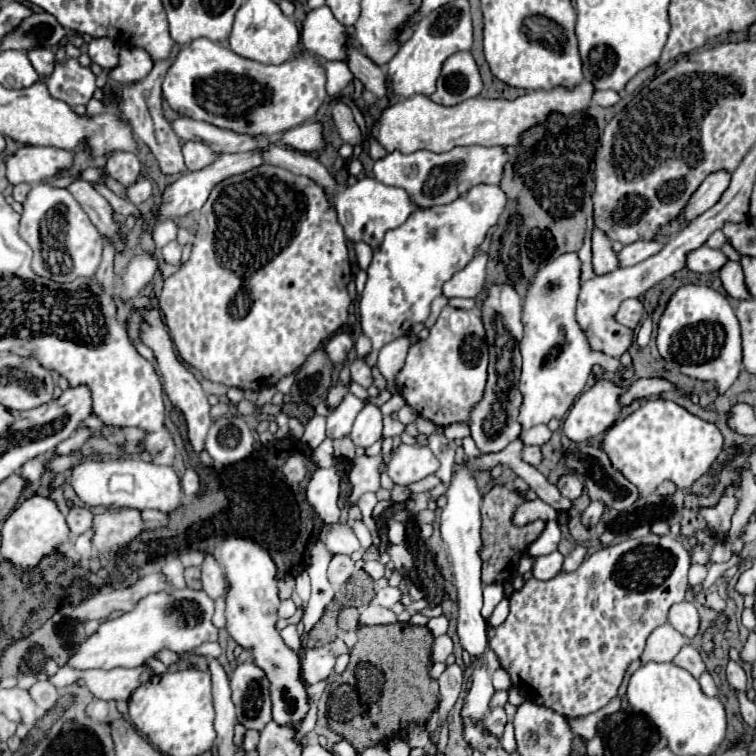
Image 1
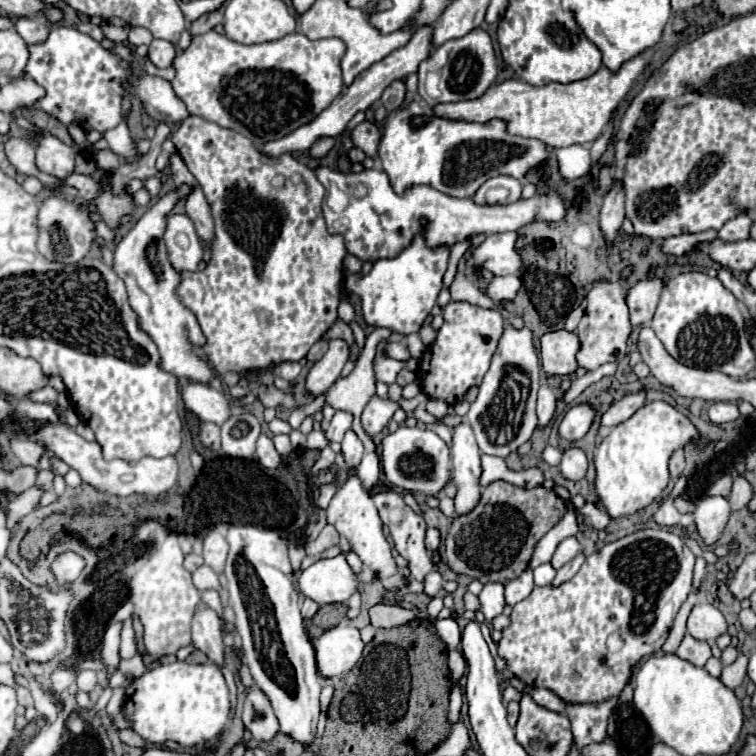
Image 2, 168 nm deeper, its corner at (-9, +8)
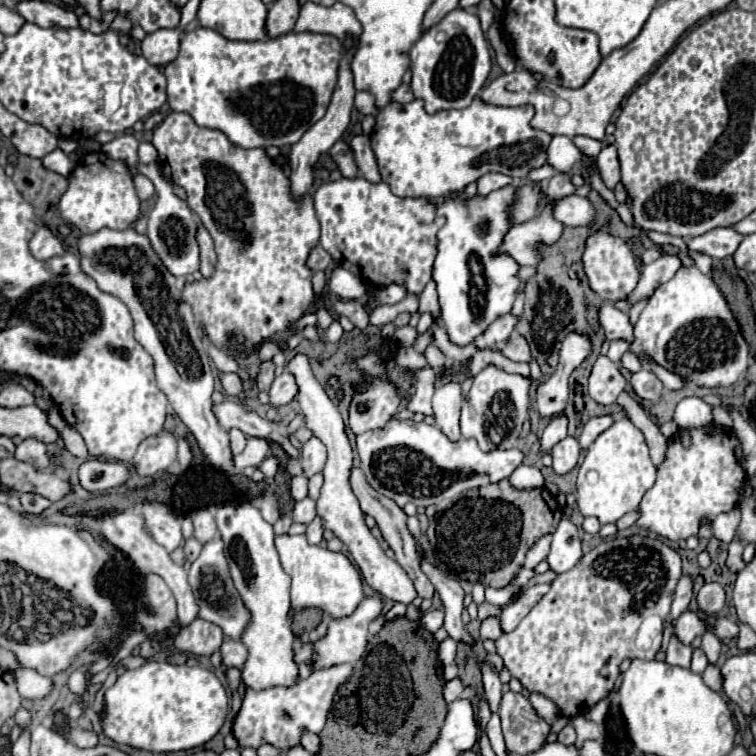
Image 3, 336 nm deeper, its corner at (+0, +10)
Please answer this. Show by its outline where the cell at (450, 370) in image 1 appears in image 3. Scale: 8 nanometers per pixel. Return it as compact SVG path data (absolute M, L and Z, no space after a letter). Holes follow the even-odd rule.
M511 314L499 316L481 336L477 336L475 346L479 350L485 350L485 348L493 348L497 344L503 344L511 336L511 332L515 328L515 322L517 322L517 318L511 316Z

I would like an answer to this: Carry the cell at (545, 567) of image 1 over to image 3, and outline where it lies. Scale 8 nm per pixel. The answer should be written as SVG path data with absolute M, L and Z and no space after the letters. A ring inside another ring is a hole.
M563 518L553 534L551 550L547 556L551 570L557 574L571 570L579 562L581 554L581 538L577 534L577 528L567 518Z

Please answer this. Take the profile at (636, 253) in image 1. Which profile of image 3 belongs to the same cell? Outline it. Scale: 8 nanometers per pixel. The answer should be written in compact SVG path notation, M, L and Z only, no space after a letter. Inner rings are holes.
M713 228L701 236L687 240L685 244L691 252L701 252L711 256L713 260L721 260L731 256L741 240L743 236L737 234L733 228Z

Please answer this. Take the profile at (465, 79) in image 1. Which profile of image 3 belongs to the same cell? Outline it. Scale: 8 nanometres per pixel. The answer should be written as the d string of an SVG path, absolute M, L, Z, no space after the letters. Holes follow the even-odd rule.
M455 8L437 26L427 30L411 48L411 88L415 98L425 102L429 114L447 108L465 108L479 96L489 70L491 54L479 18L471 10Z

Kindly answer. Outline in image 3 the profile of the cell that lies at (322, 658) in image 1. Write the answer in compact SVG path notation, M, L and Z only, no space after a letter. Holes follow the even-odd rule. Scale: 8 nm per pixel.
M377 596L365 598L357 610L351 616L345 616L341 620L331 620L327 626L327 632L323 638L311 642L313 644L313 668L331 668L337 664L355 664L367 646L367 626L371 620L375 620L381 614L381 600Z

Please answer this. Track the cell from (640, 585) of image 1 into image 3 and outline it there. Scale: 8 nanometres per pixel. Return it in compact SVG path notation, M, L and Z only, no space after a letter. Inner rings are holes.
M641 534L603 540L589 554L585 554L575 568L557 576L551 590L535 608L531 608L513 632L503 632L501 638L495 640L497 654L503 658L511 676L517 678L525 690L551 698L559 706L561 716L581 716L601 698L609 696L619 676L619 666L625 658L655 658L661 648L663 624L669 616L679 578L681 556L663 540Z

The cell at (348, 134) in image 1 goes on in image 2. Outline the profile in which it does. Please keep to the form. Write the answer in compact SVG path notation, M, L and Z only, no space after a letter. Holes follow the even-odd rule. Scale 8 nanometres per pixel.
M364 120L352 130L352 142L356 148L364 150L366 156L376 158L378 154L378 142L380 142L380 130L376 124Z

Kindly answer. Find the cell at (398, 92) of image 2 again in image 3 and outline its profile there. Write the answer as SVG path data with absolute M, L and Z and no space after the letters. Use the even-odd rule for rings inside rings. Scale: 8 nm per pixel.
M401 84L397 90L391 92L391 102L411 102L413 100L413 92L409 84Z

